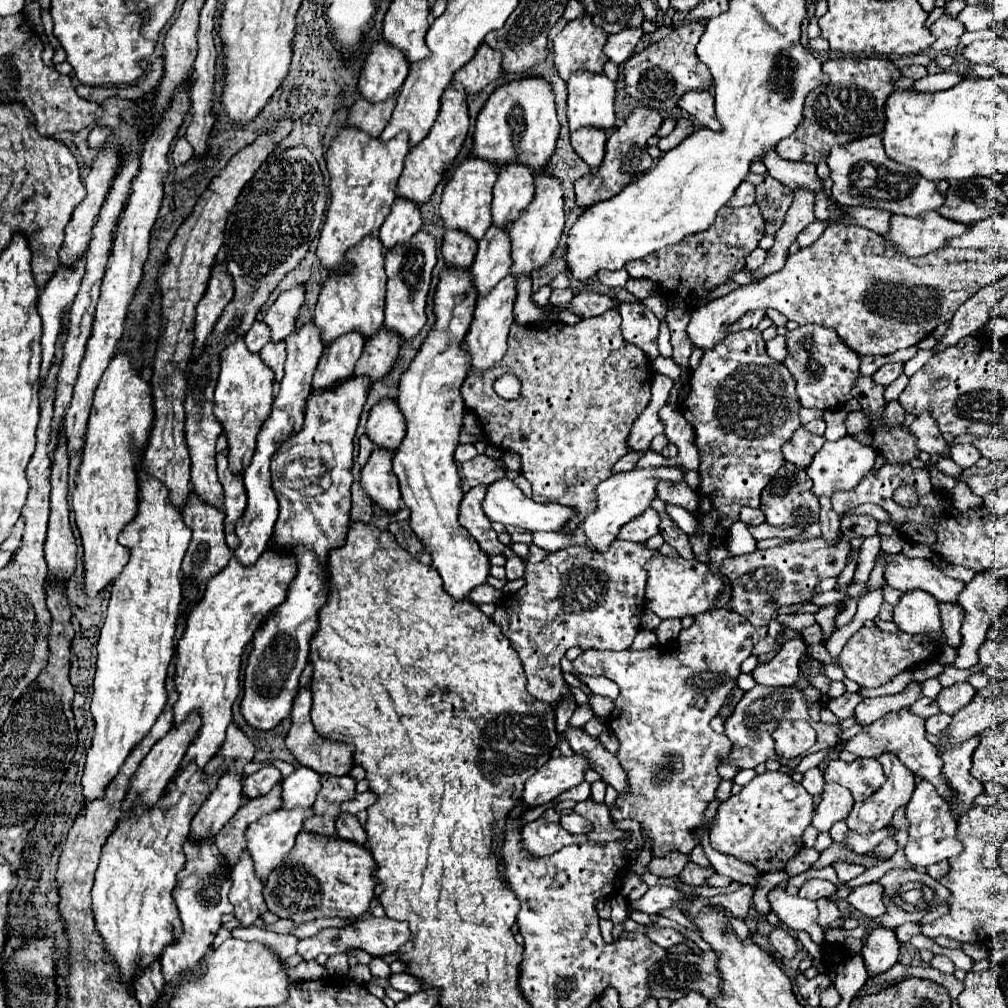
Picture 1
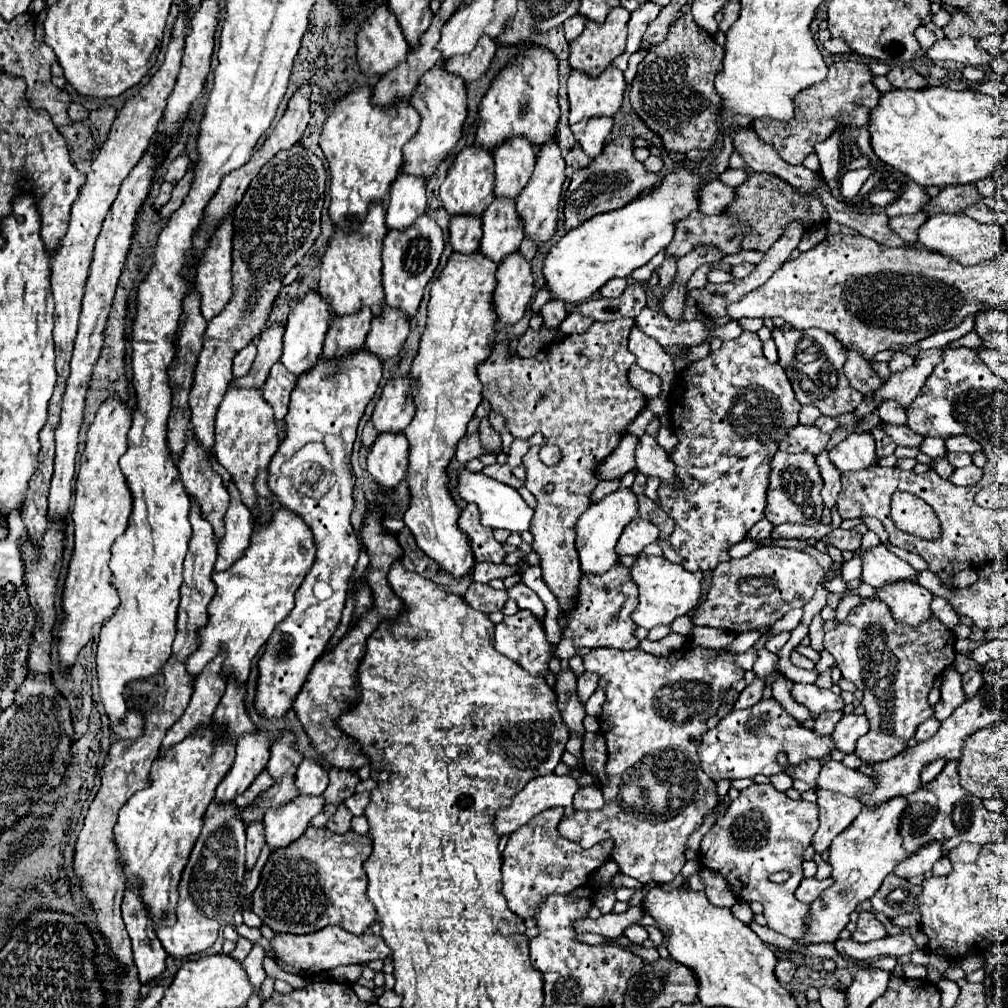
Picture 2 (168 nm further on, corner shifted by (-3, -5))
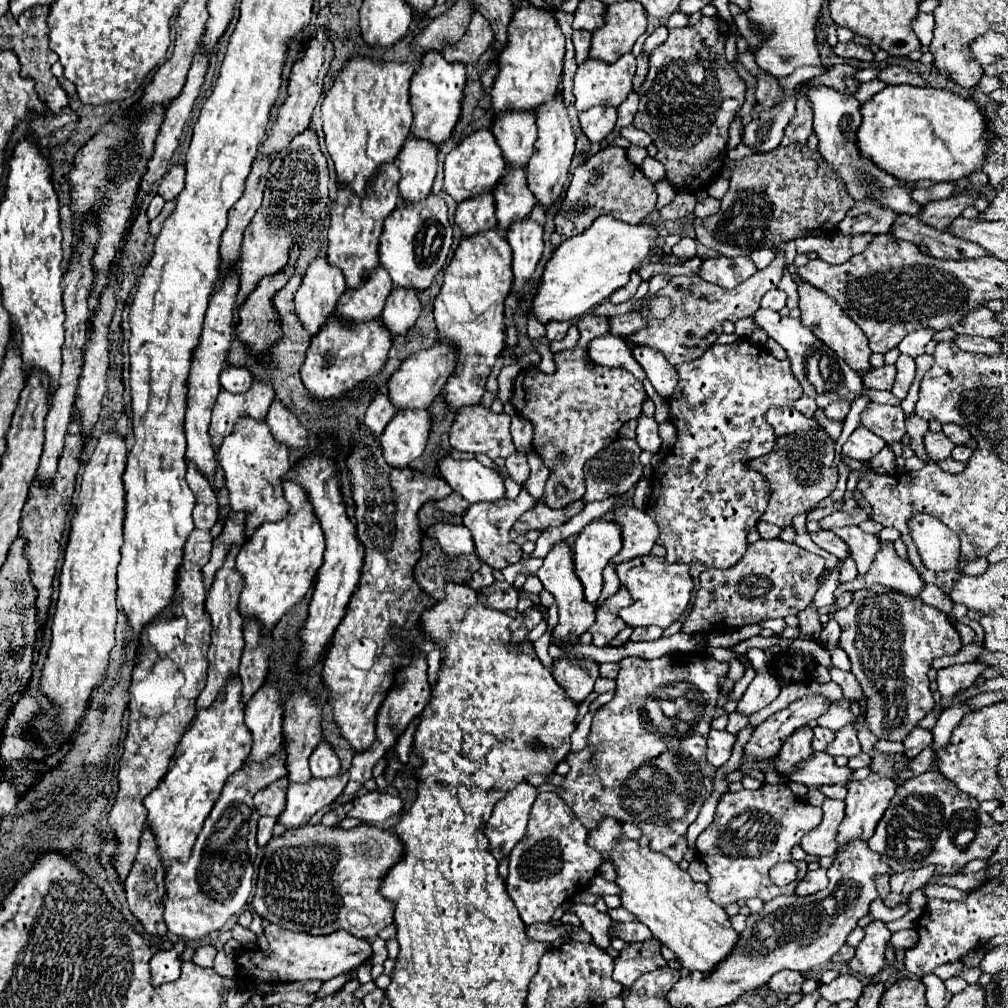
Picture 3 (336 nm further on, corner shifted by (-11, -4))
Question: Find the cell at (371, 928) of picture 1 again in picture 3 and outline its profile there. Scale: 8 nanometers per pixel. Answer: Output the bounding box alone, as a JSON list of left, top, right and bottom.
[236,925,372,983]

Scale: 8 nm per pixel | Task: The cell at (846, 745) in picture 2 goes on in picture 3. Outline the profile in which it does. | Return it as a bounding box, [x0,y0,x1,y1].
[826,723,860,757]

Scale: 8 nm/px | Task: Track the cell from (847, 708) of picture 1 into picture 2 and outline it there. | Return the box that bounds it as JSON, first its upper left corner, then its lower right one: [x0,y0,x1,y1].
[814,710,844,734]

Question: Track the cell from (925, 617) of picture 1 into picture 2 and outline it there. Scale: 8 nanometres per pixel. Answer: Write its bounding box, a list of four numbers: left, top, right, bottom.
[878,584,932,626]

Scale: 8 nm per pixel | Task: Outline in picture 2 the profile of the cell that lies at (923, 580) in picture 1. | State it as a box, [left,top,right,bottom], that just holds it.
[862,544,918,588]

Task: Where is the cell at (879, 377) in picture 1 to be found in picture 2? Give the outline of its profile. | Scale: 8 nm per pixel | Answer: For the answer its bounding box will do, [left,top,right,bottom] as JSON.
[888,352,914,374]

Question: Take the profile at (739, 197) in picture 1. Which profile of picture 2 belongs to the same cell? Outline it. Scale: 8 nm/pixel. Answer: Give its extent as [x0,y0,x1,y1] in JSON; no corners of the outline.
[702,178,734,214]

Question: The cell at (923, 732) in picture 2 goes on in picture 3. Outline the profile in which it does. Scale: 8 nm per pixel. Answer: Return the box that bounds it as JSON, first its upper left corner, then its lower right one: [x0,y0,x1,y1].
[902,727,932,759]

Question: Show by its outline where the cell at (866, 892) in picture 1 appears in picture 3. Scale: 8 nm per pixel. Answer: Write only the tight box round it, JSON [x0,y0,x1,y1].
[848,921,892,977]

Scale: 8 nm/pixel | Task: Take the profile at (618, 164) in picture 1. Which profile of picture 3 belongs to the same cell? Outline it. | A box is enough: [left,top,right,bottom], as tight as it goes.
[554,147,656,237]

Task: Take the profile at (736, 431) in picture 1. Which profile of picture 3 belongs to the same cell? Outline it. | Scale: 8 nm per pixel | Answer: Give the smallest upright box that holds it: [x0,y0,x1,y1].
[646,339,802,579]

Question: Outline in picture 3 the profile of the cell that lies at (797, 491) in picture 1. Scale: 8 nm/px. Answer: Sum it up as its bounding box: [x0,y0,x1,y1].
[748,429,838,527]

